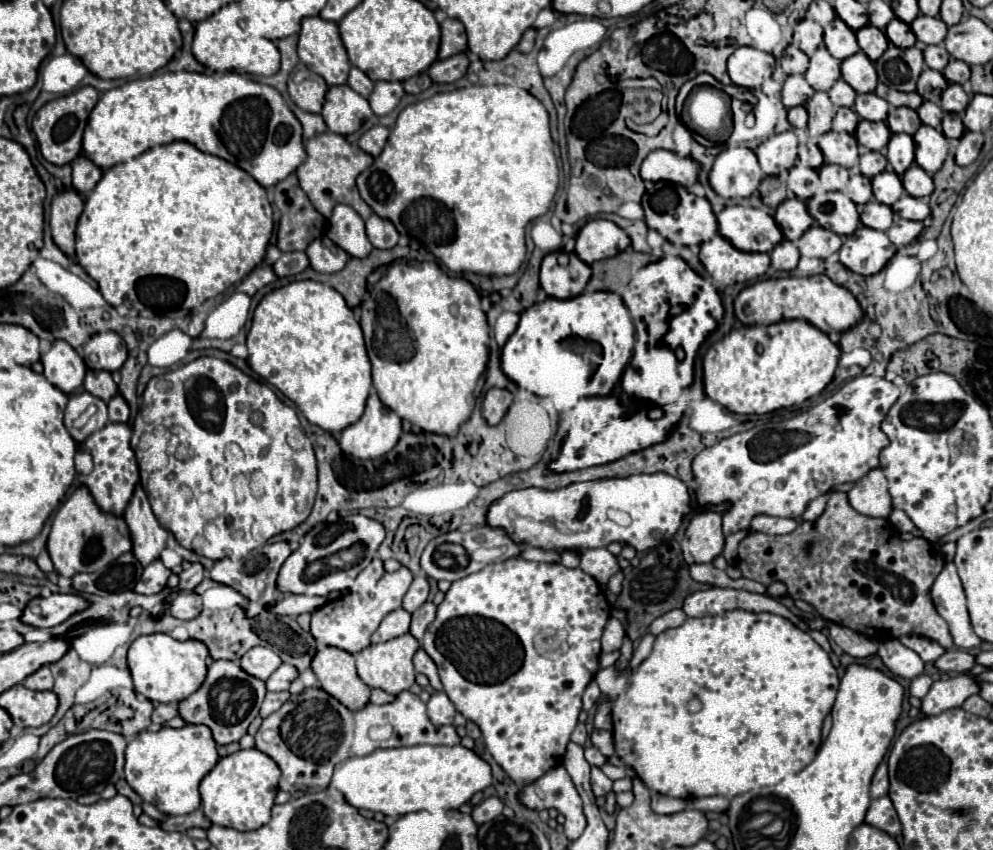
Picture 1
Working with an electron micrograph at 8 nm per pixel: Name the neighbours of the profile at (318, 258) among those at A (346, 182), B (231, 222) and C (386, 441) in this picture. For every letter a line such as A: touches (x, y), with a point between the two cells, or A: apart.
A: apart
B: apart
C: apart

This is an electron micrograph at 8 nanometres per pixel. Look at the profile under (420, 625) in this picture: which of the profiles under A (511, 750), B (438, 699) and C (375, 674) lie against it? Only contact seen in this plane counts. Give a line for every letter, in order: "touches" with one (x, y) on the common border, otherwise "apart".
A: touches (429, 624)
B: apart
C: touches (414, 637)

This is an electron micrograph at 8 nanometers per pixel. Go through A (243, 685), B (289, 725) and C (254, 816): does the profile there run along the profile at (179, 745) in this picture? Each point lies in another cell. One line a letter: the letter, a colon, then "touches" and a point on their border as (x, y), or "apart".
A: touches (208, 727)
B: apart
C: touches (210, 770)

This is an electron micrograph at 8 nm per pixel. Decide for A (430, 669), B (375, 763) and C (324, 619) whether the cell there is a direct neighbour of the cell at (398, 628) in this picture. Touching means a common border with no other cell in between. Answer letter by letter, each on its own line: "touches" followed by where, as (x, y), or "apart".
A: apart
B: apart
C: touches (381, 621)

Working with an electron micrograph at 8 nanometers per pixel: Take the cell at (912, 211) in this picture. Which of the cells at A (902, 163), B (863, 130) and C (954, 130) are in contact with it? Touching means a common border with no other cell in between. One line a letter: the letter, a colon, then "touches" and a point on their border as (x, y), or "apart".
A: apart
B: apart
C: apart

